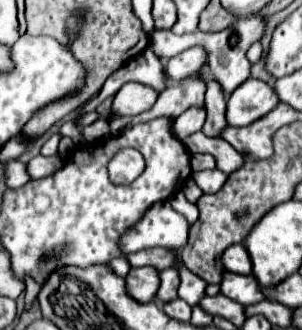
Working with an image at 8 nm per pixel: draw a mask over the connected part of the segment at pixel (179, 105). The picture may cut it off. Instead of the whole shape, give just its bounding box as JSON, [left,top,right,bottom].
[110,73,204,135]

